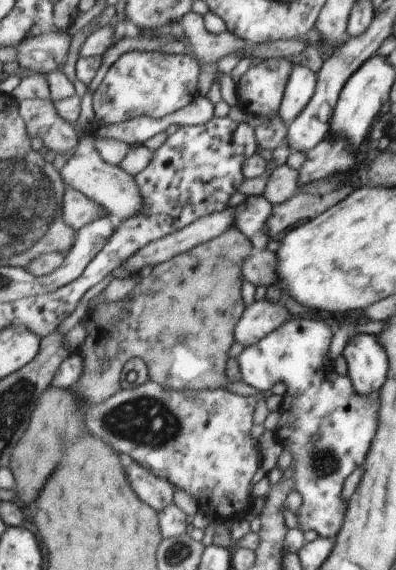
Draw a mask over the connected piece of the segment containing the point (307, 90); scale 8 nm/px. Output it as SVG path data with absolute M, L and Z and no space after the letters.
M292 63L293 71L287 82L284 96L278 111L281 119L289 124L311 101L317 81L317 74L307 66Z

